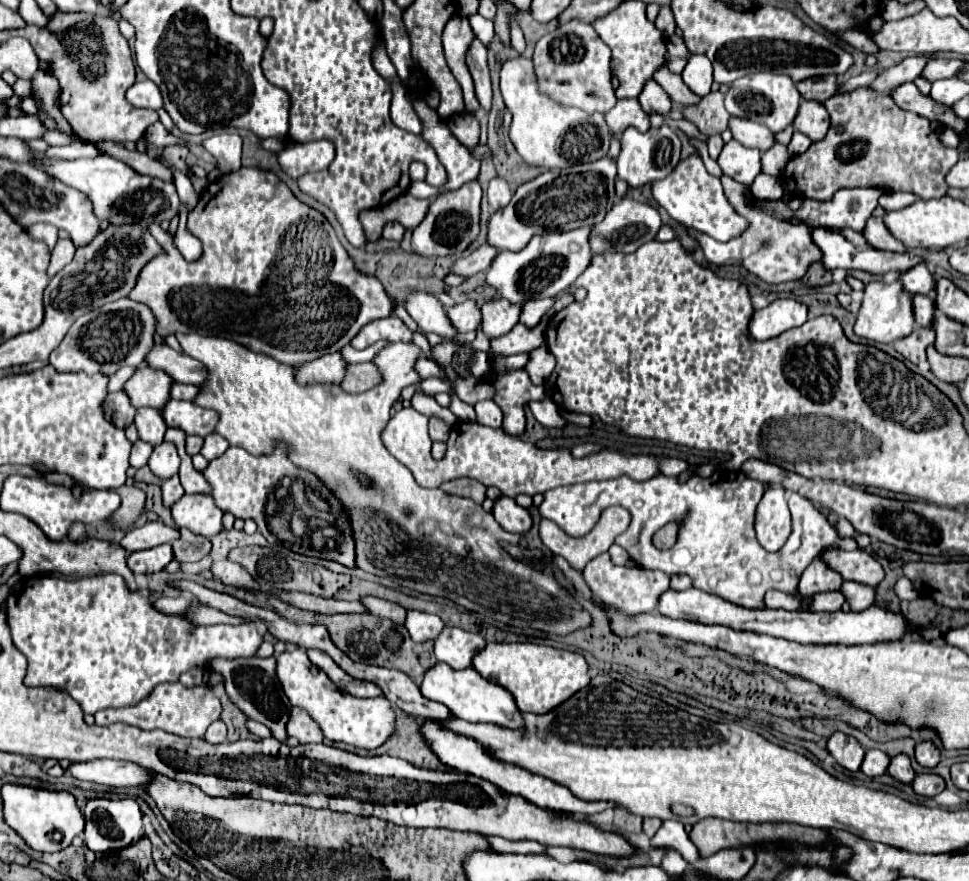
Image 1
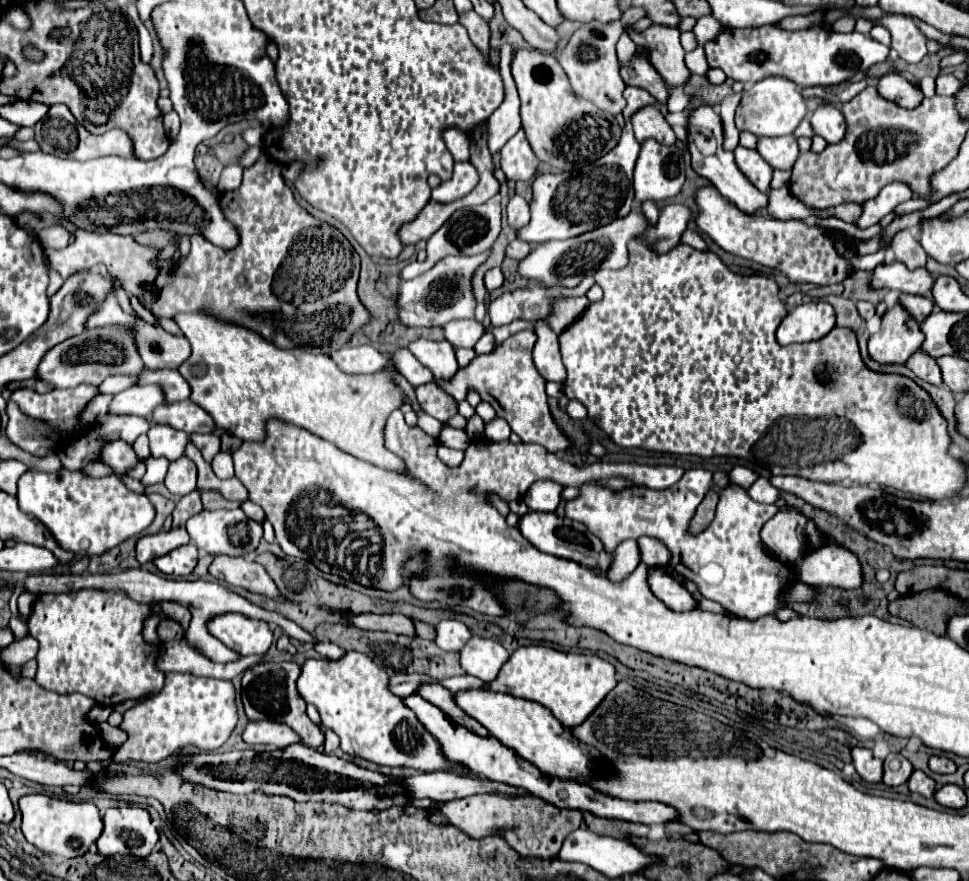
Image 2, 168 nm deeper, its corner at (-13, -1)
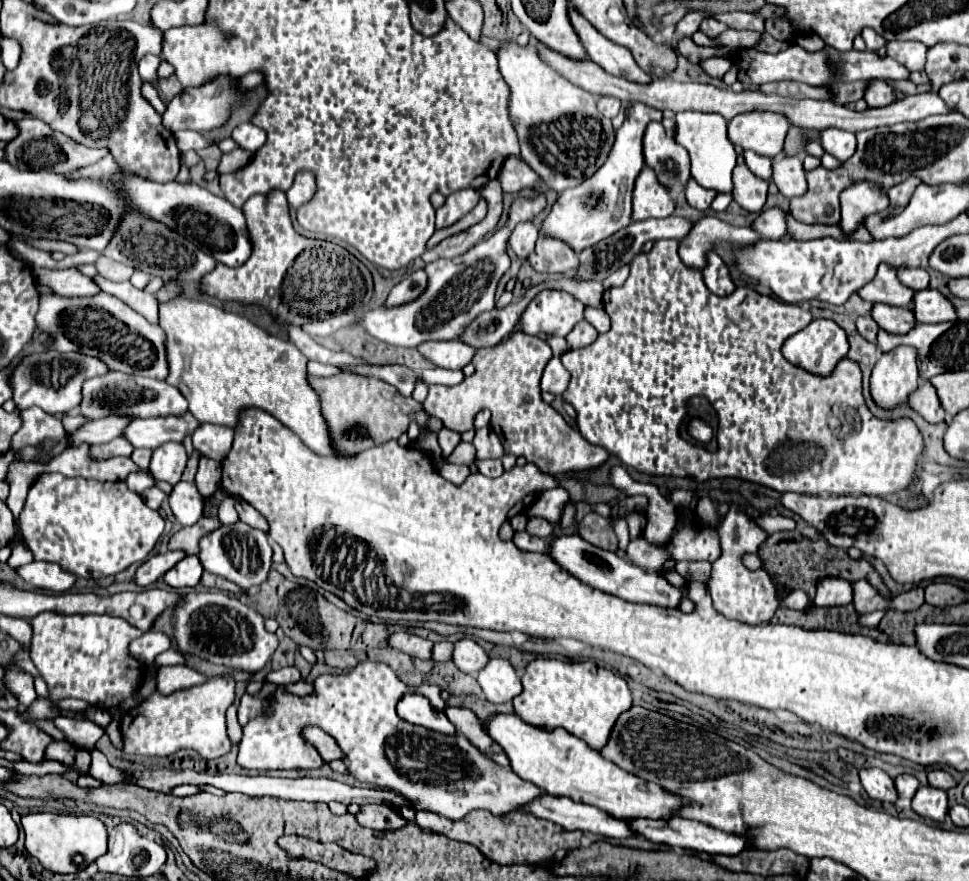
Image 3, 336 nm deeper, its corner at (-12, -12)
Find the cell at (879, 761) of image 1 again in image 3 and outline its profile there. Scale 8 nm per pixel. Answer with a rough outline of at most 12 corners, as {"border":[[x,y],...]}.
{"border":[[911,774],[895,778],[899,798],[913,798],[919,780]]}

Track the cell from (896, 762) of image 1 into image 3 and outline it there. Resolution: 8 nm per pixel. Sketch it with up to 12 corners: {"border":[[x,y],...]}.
{"border":[[931,786],[915,792],[913,810],[919,816],[943,822],[947,792]]}

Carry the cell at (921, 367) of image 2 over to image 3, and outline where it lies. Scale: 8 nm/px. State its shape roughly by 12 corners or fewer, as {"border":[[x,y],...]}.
{"border":[[923,380],[909,396],[927,422],[943,422],[947,414],[935,386]]}

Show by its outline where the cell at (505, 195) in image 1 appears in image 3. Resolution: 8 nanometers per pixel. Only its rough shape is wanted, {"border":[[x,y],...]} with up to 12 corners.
{"border":[[519,222],[509,246],[521,258],[535,248],[539,230]]}

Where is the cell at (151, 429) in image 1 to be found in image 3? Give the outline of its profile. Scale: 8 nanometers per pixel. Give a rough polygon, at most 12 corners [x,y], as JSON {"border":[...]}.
{"border":[[165,442],[153,450],[149,472],[175,484],[181,480],[185,446]]}

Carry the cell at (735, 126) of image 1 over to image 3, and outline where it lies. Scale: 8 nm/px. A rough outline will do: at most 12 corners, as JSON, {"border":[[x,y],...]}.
{"border":[[799,156],[773,158],[773,176],[787,198],[807,190]]}

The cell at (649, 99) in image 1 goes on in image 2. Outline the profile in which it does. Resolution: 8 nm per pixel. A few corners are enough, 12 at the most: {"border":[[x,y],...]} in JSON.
{"border":[[634,55],[620,69],[626,85],[668,101],[664,79],[646,57]]}

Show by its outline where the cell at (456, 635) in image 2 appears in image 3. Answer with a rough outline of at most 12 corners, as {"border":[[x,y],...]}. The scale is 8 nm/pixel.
{"border":[[469,638],[455,642],[453,664],[475,674],[487,662],[487,654]]}

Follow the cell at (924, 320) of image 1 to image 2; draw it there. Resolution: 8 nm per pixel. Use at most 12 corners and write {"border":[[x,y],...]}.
{"border":[[902,293],[898,303],[922,323],[934,309],[928,297]]}

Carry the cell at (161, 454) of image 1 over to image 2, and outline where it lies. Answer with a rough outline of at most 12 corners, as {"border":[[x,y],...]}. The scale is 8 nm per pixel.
{"border":[[172,461],[164,485],[176,497],[196,491],[196,465]]}

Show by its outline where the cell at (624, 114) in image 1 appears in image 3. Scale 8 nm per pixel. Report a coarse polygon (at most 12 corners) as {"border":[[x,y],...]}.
{"border":[[661,122],[643,136],[645,164],[673,192],[689,180],[687,150]]}

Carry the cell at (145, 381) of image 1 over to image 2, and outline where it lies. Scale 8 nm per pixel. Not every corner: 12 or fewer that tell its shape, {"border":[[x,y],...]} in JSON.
{"border":[[158,385],[114,395],[108,413],[148,417],[164,403]]}

